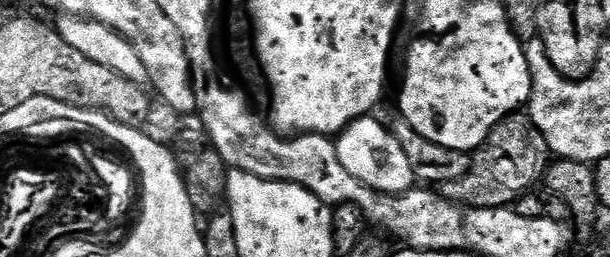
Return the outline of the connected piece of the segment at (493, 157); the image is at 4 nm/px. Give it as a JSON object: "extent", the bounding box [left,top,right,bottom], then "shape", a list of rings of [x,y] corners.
{"extent":[438,113,553,207],"shape":[[[516,113],[502,119],[491,131],[491,136],[483,146],[474,152],[471,159],[471,170],[459,179],[438,184],[440,197],[450,203],[460,203],[463,207],[511,207],[521,195],[532,190],[535,182],[542,180],[553,156],[541,129],[533,125],[530,114]]]}

